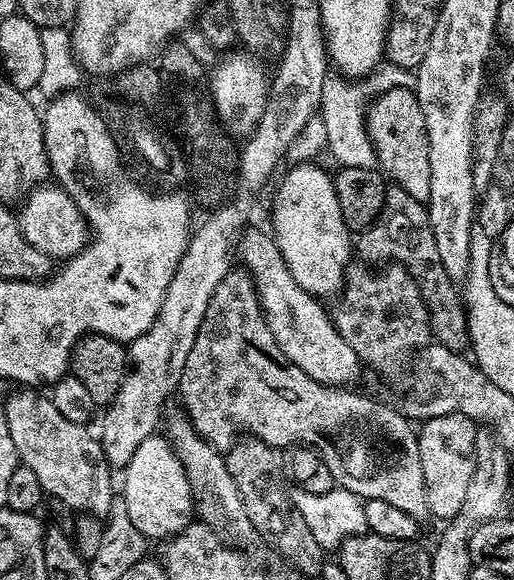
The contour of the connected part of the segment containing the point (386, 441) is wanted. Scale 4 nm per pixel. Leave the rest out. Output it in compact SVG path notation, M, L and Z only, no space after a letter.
M232 268L217 284L217 292L213 292L213 300L209 300L209 308L205 308L205 320L197 332L197 340L193 340L193 348L189 352L189 357L185 360L185 368L181 372L181 380L177 387L177 394L183 397L182 409L196 428L201 427L201 435L208 446L215 447L220 452L226 452L239 441L241 435L259 438L265 444L276 448L286 448L306 444L322 454L325 464L329 464L329 472L333 472L333 480L336 487L353 492L364 500L385 500L385 504L393 504L395 508L401 508L401 512L409 512L409 516L423 520L429 514L429 496L425 494L425 475L421 473L421 452L419 451L419 435L412 419L403 413L402 409L386 406L383 402L378 402L375 398L366 398L363 394L354 394L354 389L340 388L337 386L326 386L317 380L313 380L297 364L290 362L277 348L277 340L273 340L273 332L269 332L267 321L263 315L263 309L259 303L259 293L255 287L255 281L250 274L242 268Z

